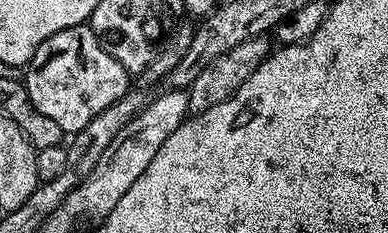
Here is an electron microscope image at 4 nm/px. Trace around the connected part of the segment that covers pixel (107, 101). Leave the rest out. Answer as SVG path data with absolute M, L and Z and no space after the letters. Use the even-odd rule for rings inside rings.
M88 25L68 27L47 37L47 41L43 41L39 49L35 49L23 71L23 82L31 97L31 105L35 105L39 113L51 117L51 121L59 125L62 133L75 133L83 129L83 125L87 125L87 121L93 120L94 117L99 117L99 113L103 113L107 105L115 105L119 97L130 91L129 79L131 79L130 72L125 71L123 65L119 65L119 61L115 61L115 57L111 57L111 53L103 49L103 45Z

